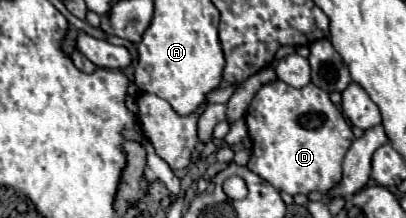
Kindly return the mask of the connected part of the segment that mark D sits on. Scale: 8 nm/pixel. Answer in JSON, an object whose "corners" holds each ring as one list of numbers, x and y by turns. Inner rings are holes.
{"corners":[[273,80,261,86,247,108,245,124,253,142,247,168,291,196,313,190,325,194,333,188,341,178,343,158,355,140,339,108,315,84,293,88]]}

